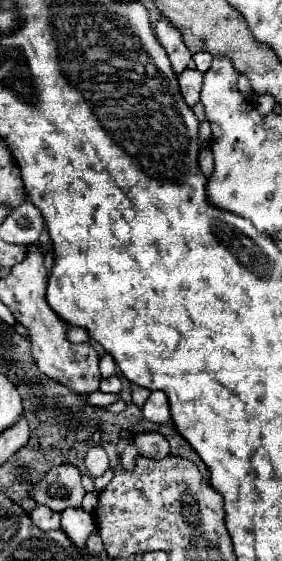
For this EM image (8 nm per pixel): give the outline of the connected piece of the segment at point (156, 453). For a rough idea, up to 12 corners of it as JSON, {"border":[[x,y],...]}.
{"border":[[159,432],[135,434],[137,452],[161,460],[169,442]]}

